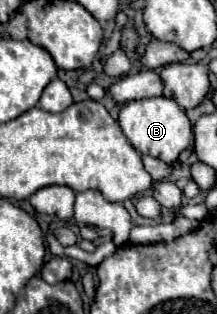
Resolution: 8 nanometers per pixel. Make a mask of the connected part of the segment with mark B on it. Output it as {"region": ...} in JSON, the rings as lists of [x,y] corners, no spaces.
{"region":[[[152,97],[152,99],[138,99],[124,103],[118,117],[120,129],[126,135],[128,143],[142,155],[158,157],[166,163],[178,159],[178,155],[192,145],[192,123],[188,121],[184,109],[180,109],[172,99],[166,97]]]}

